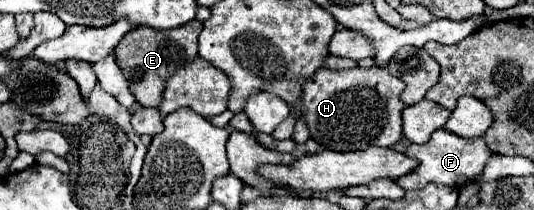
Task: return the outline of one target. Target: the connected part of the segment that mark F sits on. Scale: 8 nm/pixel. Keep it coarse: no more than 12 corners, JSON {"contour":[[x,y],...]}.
{"contour":[[438,129],[410,145],[418,167],[396,179],[404,191],[428,183],[462,187],[492,155],[482,137]]}

